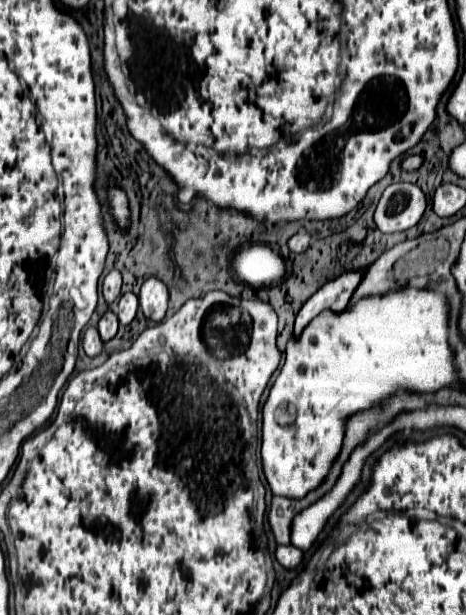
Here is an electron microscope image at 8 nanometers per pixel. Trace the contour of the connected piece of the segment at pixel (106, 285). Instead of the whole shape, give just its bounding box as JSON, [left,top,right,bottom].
[102,271,122,303]

